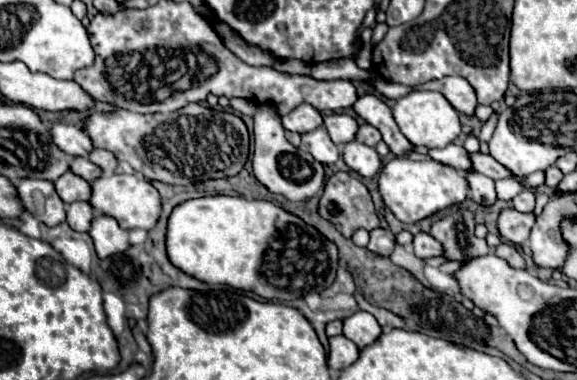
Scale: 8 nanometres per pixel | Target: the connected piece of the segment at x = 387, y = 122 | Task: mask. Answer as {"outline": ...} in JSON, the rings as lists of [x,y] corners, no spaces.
{"outline":[[[365,95],[365,97],[359,97],[353,105],[353,109],[357,111],[359,117],[363,117],[369,125],[377,127],[383,135],[383,141],[389,145],[389,149],[395,153],[395,155],[405,155],[407,151],[413,151],[413,145],[405,139],[405,135],[399,131],[393,115],[391,115],[391,109],[385,105],[385,101],[377,95]]]}

